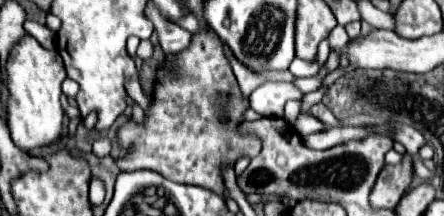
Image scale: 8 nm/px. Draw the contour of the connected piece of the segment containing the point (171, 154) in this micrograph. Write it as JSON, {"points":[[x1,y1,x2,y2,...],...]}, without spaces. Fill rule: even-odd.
{"points":[[212,32,194,34,190,46,176,54,176,64,170,66,164,62,162,66,166,70,176,70,180,78,156,82,154,100,146,110,146,122,138,126,130,120,118,130,118,142,128,148,128,154,116,164,124,172,154,170,172,182,202,186,222,196,224,184,220,164,234,164,242,154,254,158,260,152,260,140,256,136,242,136,236,132,248,102,240,96,238,82,222,52,222,42],[220,92,232,96,228,104,228,124,222,124,218,118,216,94]]}

